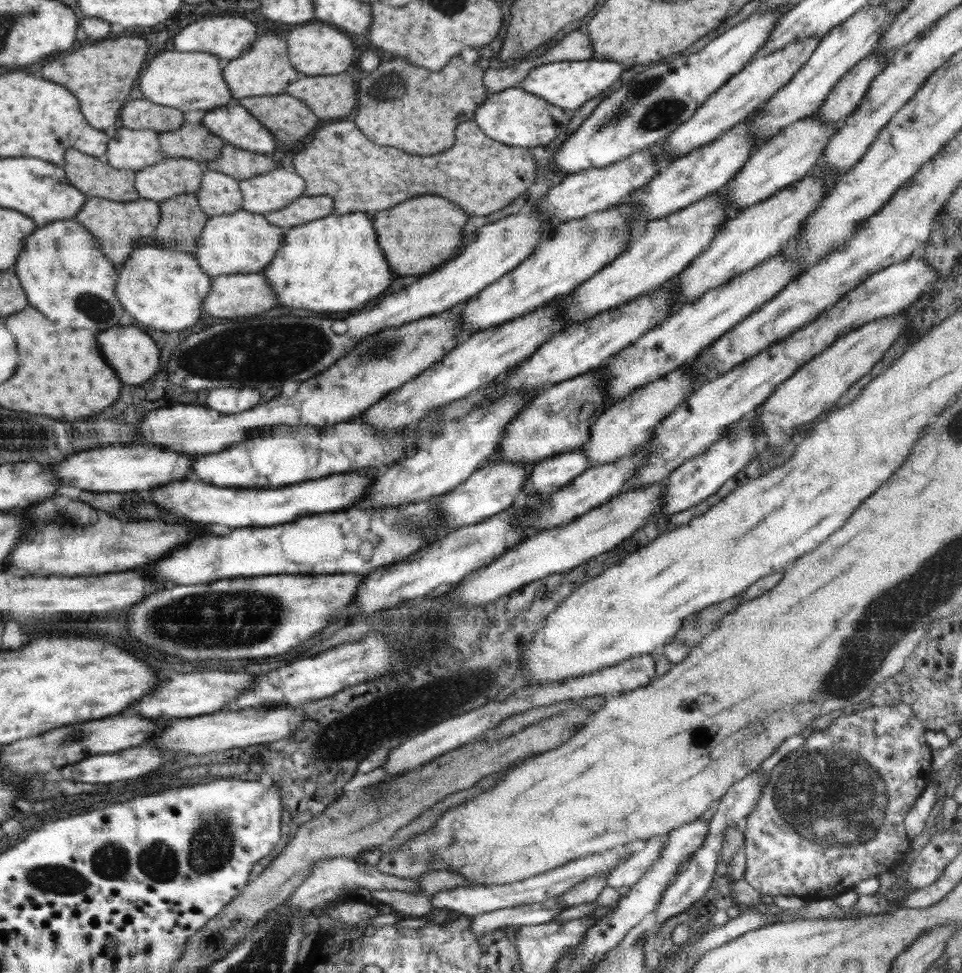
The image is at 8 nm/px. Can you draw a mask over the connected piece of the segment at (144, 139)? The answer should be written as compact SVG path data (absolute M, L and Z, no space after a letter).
M124 126L112 132L105 161L114 168L142 170L165 159L155 130L130 130Z

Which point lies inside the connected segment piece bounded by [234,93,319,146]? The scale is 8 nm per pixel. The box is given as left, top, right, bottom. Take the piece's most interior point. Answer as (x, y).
(288, 119)

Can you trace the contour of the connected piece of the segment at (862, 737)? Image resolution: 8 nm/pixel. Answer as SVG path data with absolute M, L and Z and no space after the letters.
M907 704L872 705L851 714L845 714L834 719L828 727L823 730L815 730L806 739L804 745L798 750L788 754L772 770L767 783L762 788L762 798L746 816L742 824L744 844L742 846L746 854L746 872L743 880L759 893L769 894L772 897L783 894L786 896L798 896L802 899L834 899L837 896L853 891L858 882L868 878L877 877L881 872L893 872L905 857L912 852L911 841L908 838L904 820L912 806L926 789L927 783L931 781L934 770L931 768L933 750L927 744L925 732L927 729L922 722L915 717L914 711Z

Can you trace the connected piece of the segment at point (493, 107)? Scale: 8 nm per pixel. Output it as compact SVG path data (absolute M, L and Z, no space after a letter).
M517 87L491 94L475 112L474 122L482 128L486 136L495 141L522 148L550 144L555 138L562 136L562 132L567 130L566 126L570 122L568 111Z

